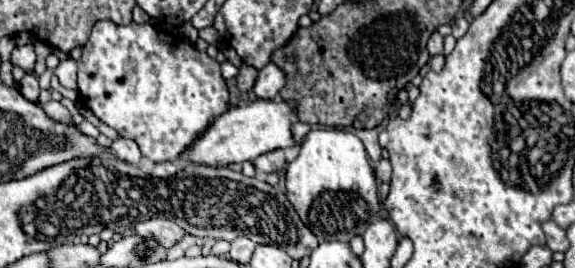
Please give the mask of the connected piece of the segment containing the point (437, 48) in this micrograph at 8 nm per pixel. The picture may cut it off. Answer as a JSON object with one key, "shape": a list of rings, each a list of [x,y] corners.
{"shape":[[[433,32],[431,38],[429,38],[429,44],[427,44],[427,50],[431,56],[435,54],[443,54],[443,36],[439,32]]]}

